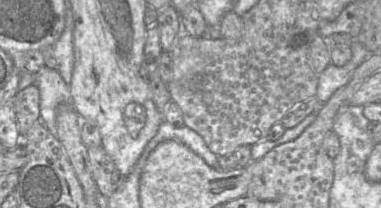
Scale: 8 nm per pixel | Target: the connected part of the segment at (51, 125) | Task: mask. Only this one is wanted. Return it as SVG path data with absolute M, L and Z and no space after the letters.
M43 66L34 74L34 85L40 94L40 120L56 136L56 113L62 103L71 103L69 85L56 69Z

